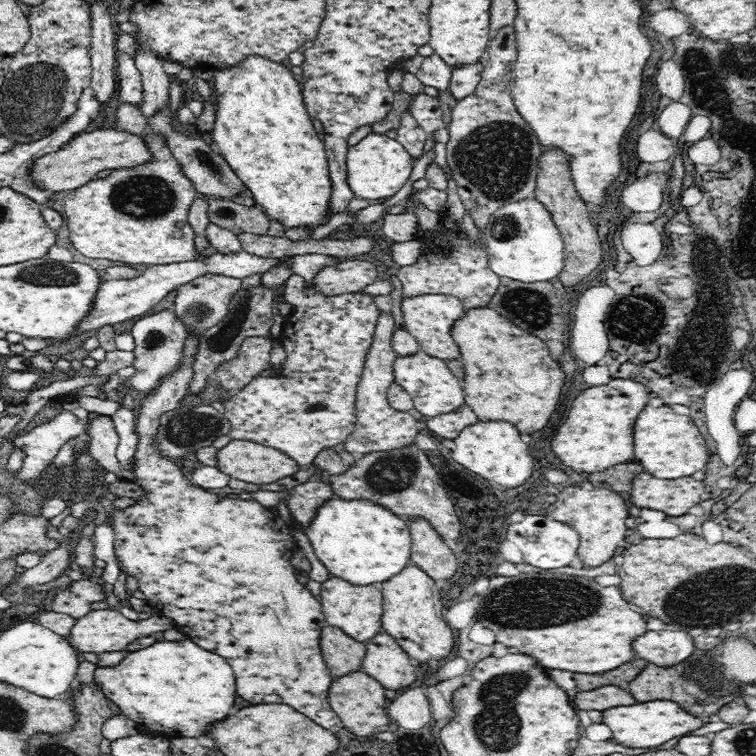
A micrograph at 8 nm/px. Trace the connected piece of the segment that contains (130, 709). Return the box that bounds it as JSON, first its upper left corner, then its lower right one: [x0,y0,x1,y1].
[94,638,236,743]

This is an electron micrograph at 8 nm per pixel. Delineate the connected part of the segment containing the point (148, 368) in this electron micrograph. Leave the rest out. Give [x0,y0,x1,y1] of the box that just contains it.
[127,307,187,396]

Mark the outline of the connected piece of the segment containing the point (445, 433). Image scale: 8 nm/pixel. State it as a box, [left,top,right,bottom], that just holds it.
[426,403,478,440]

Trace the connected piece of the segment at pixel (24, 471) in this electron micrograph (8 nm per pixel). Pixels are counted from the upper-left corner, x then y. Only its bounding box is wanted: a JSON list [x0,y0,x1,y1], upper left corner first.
[12,410,90,482]

